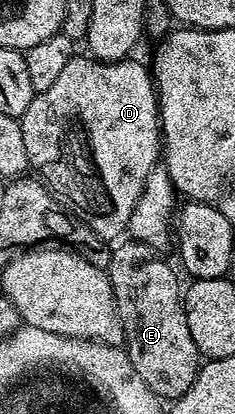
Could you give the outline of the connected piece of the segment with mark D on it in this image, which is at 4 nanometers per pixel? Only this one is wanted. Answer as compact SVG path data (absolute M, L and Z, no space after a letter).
M75 55L68 59L62 74L48 91L34 94L28 111L20 118L30 169L51 193L63 202L71 201L78 208L77 220L92 227L92 231L108 243L129 230L132 211L144 191L148 175L159 164L163 148L152 73L134 60L98 61L89 55Z

